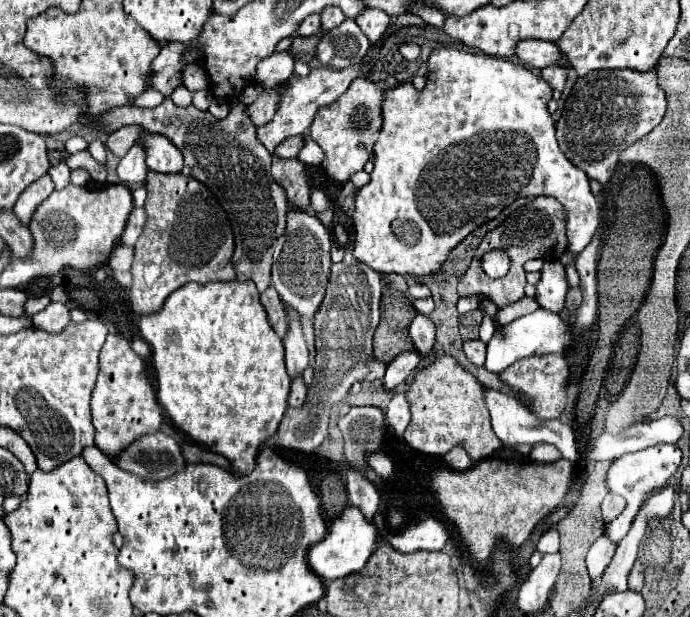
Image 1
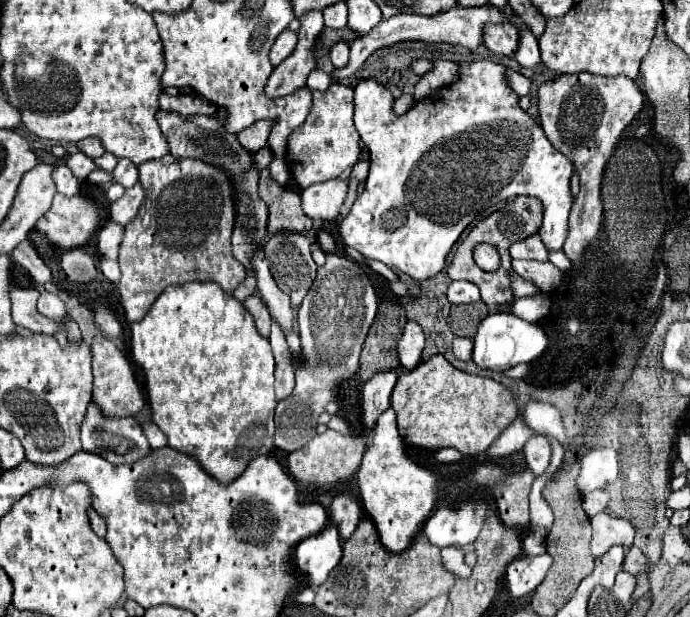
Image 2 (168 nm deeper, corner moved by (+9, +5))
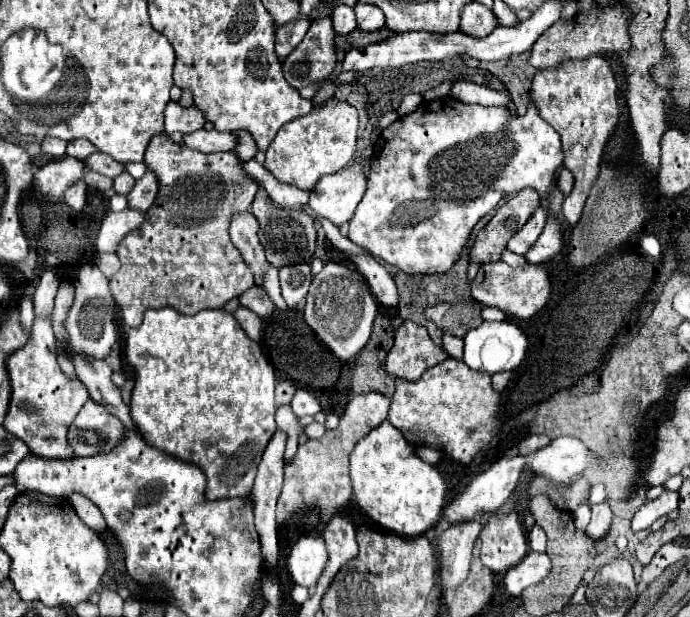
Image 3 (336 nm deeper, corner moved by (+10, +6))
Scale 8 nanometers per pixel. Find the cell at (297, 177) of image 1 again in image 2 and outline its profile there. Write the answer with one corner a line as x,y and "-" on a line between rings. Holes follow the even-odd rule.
263,169
259,175
259,197
269,207
269,221
267,221
269,235
281,231
307,233
313,227
311,219
301,209
299,195
271,181
267,169

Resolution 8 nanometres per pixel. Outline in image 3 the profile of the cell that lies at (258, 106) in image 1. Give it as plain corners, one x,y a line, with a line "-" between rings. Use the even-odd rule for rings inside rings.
330,18
314,20
304,40
282,60
284,78
296,90
316,80
330,78
334,66
336,66
336,50

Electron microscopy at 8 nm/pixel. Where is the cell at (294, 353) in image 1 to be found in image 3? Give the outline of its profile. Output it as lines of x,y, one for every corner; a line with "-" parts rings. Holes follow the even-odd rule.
244,212
232,220
230,238
232,238
232,244
240,250
246,266
252,270
256,286
264,286
264,274
268,272
270,264
258,240
258,222
252,212

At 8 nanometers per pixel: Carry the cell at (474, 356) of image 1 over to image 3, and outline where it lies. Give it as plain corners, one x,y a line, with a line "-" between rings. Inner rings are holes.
444,334
444,338
442,338
442,340
444,340
444,350
446,350
452,358
462,360
462,354
464,354
464,342
462,342
462,338

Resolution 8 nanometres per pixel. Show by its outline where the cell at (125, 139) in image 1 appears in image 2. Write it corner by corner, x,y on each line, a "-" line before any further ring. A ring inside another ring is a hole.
93,137
77,141
77,147
79,147
79,151
83,151
83,153
85,153
87,157
91,157
91,159
97,159
97,157
101,157
101,155
105,153
101,141
97,141
97,139
93,139

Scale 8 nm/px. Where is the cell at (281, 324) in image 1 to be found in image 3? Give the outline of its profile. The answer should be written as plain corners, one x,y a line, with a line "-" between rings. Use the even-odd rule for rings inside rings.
240,306
240,308
234,312
234,316
236,316
236,320
240,322
242,330
244,330
252,340
260,340
260,336
262,336
262,320
260,320
260,316
258,316
256,312

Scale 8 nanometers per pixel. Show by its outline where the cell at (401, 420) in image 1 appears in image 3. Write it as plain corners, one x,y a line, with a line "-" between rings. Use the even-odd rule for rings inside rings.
384,420
350,454
350,478
356,504
382,528
404,538
416,538
432,528
444,508
445,480
437,469
416,456
402,432

